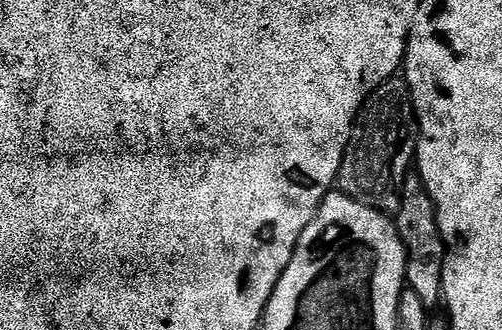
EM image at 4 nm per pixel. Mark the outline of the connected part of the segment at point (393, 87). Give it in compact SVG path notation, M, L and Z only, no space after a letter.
M394 77L388 79L383 85L379 85L379 89L375 89L367 97L367 101L362 105L361 112L357 114L357 122L353 128L353 137L350 139L345 156L341 162L341 168L337 174L336 186L347 197L351 197L355 201L359 201L363 205L367 205L376 211L383 211L386 213L395 213L401 207L401 191L405 187L406 179L410 178L411 168L415 163L415 156L417 154L417 115L413 112L413 98L409 96L409 87L406 85L404 78Z

